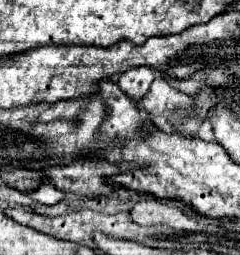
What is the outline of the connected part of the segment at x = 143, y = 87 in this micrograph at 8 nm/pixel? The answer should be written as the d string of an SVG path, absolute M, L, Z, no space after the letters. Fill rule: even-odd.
M129 68L127 72L123 72L119 76L119 88L133 100L133 102L141 102L141 98L149 92L149 86L155 78L153 68Z

